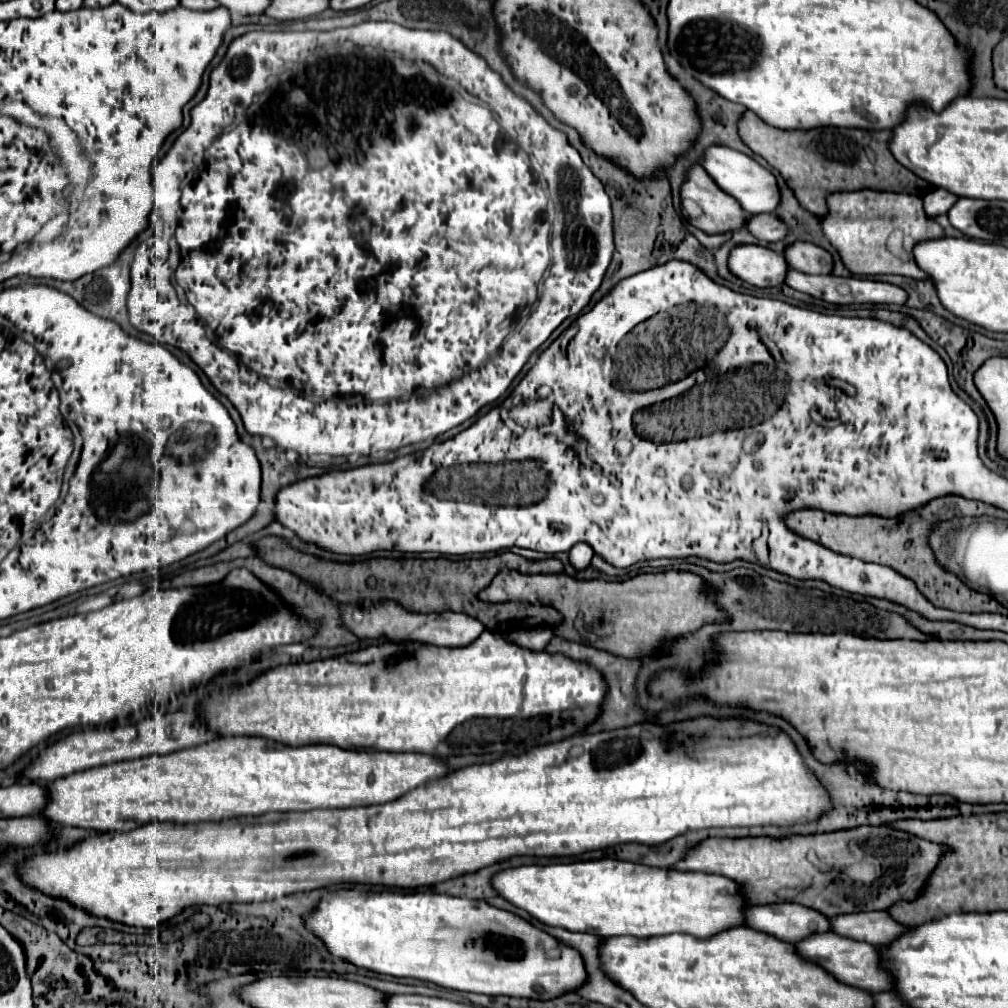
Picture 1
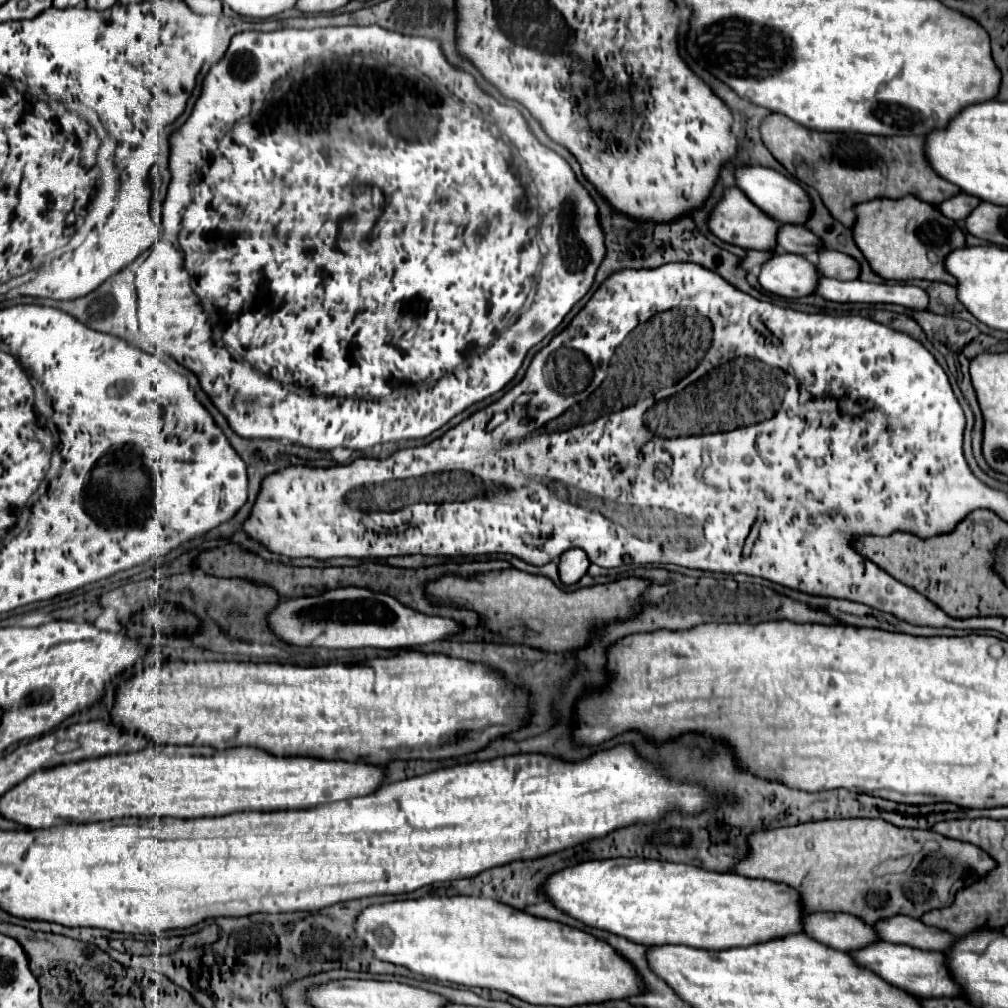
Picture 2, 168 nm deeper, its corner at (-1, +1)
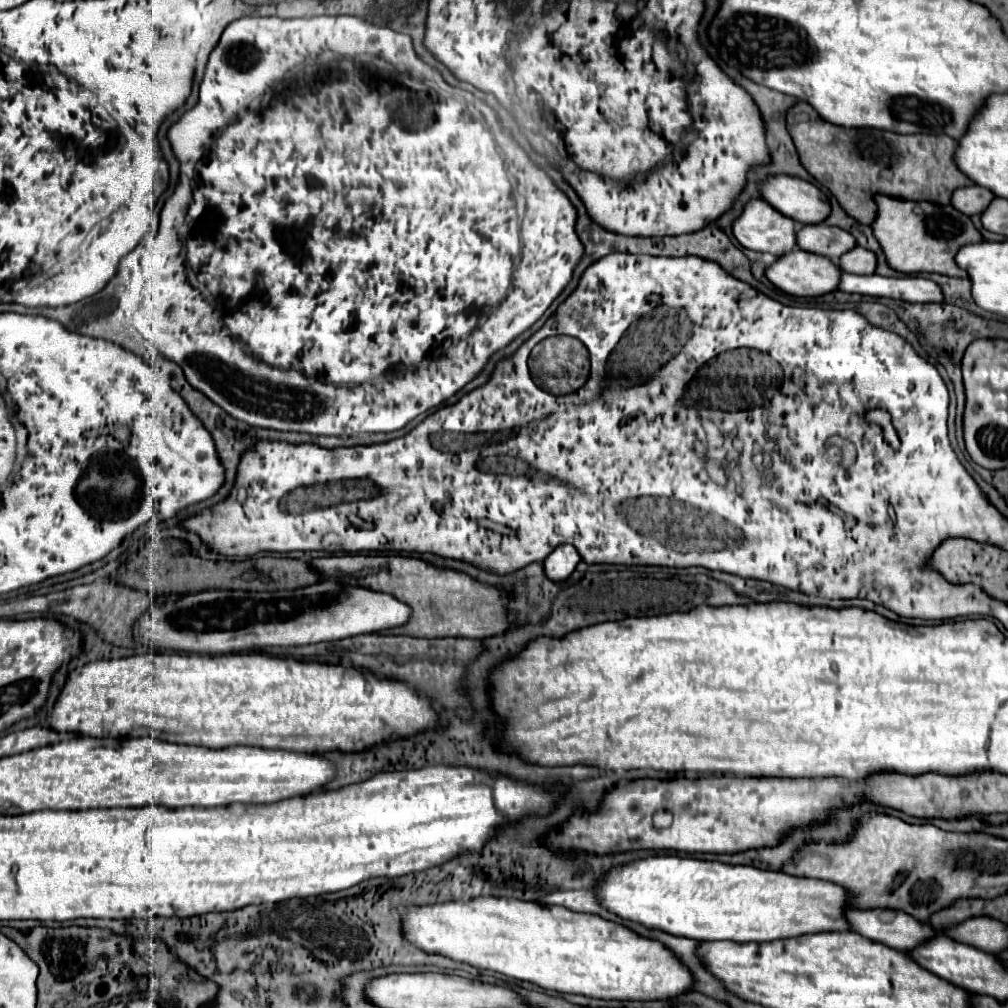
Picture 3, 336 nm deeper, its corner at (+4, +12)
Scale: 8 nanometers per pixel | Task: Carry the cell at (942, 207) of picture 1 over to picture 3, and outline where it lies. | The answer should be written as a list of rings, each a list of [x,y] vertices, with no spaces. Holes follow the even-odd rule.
[[[979,185],[961,187],[953,193],[951,205],[957,207],[965,215],[979,215],[981,211],[985,211],[989,207],[993,197],[995,197],[993,191],[989,191],[985,187],[979,187]]]

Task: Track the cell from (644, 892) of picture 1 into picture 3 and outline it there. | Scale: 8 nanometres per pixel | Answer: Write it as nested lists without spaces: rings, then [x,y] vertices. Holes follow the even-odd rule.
[[[675,855],[647,857],[613,869],[609,875],[605,875],[595,891],[601,903],[623,919],[699,941],[775,941],[827,931],[849,931],[851,927],[845,921],[845,911],[849,909],[847,889],[829,881],[791,877],[783,871],[763,871],[751,865],[725,865],[719,861],[701,861],[693,857],[683,859]]]

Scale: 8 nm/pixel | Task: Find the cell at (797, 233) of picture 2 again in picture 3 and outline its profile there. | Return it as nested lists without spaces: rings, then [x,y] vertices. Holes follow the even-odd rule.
[[[821,223],[821,225],[803,225],[797,231],[797,245],[803,251],[817,253],[833,261],[839,261],[839,257],[845,251],[851,251],[857,245],[857,241],[851,233],[839,227],[829,227]]]

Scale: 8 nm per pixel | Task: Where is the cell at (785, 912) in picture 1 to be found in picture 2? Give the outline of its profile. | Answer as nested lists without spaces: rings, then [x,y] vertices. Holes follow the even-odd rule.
[[[814,912],[802,916],[802,930],[812,940],[830,946],[834,950],[854,950],[854,946],[866,946],[866,942],[874,942],[874,934],[870,934],[870,926],[850,914],[838,912]]]

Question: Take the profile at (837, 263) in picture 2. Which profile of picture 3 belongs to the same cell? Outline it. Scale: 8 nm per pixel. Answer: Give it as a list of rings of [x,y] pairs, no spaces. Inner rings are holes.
[[[855,247],[853,251],[845,253],[841,259],[839,259],[839,267],[845,271],[845,273],[875,273],[877,269],[877,255],[873,251],[867,251],[863,247]]]

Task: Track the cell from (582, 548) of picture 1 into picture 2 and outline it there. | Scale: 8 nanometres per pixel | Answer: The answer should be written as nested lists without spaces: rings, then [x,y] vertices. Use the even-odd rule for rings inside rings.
[[[570,548],[560,556],[558,568],[560,568],[560,580],[564,584],[576,584],[586,572],[588,572],[590,560],[584,550]]]

